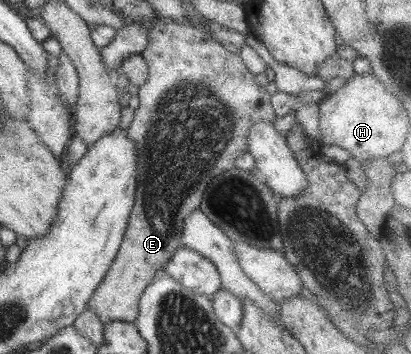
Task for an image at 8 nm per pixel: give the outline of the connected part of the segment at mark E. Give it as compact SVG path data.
M156 18L148 30L148 43L140 52L146 63L146 82L138 86L138 107L126 128L133 143L137 167L134 205L125 226L124 236L114 261L102 282L87 302L87 310L96 314L102 324L110 320L134 322L140 295L167 260L180 247L184 218L198 209L202 194L218 174L234 168L234 160L247 151L245 135L258 119L273 124L277 117L270 106L270 95L255 81L238 53L231 53L200 26L177 20Z

